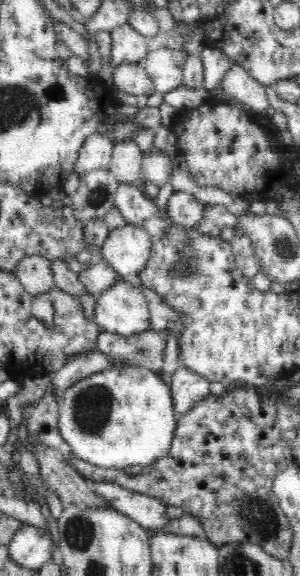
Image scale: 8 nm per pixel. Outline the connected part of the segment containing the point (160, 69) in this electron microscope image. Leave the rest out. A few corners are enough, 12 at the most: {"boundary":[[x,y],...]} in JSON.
{"boundary":[[148,51],[142,63],[156,91],[182,85],[181,51]]}

